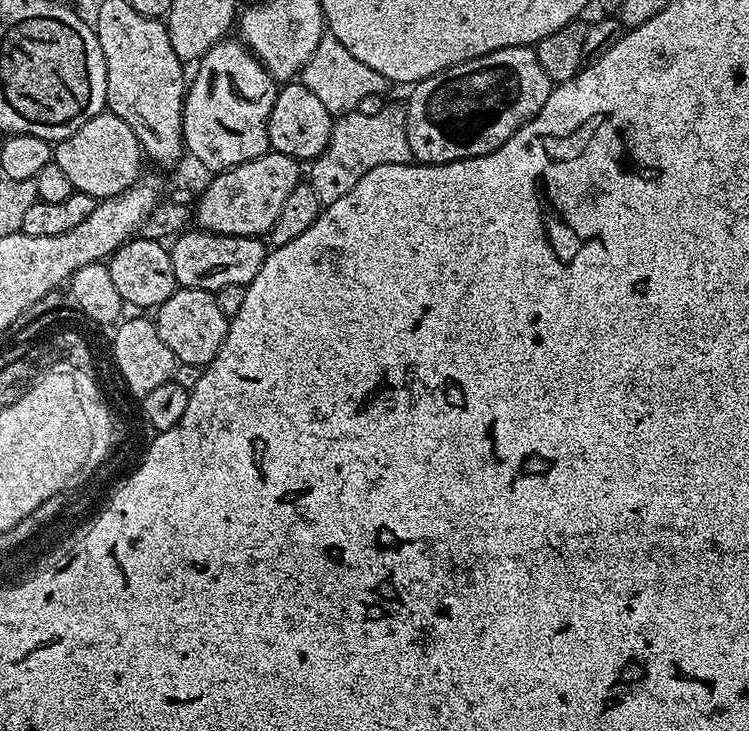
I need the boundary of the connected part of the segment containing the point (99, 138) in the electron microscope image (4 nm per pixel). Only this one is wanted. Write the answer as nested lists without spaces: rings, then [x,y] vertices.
[[[107,110],[99,112],[86,126],[74,130],[70,138],[59,141],[54,148],[54,163],[70,178],[73,189],[96,197],[97,201],[121,196],[141,179],[142,149],[134,130]]]

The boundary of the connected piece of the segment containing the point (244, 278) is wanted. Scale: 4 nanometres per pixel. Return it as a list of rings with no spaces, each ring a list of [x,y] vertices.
[[[185,230],[168,248],[176,283],[181,288],[197,288],[213,294],[222,286],[247,286],[258,270],[262,270],[262,262],[269,254],[264,242],[259,236],[223,236],[217,232]]]

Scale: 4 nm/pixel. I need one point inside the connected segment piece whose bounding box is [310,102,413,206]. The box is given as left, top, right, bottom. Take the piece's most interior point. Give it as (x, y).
(358, 142)

